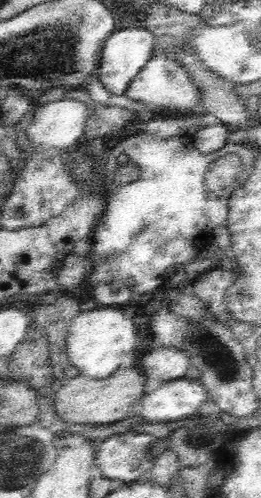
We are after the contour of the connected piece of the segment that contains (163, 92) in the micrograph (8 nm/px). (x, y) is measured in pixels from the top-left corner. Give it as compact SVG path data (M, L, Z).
M154 48L148 62L140 71L128 86L126 96L152 106L169 108L170 114L184 113L184 110L185 113L202 113L201 101L198 100L199 88L190 80L190 74L176 58L169 58L166 53Z

